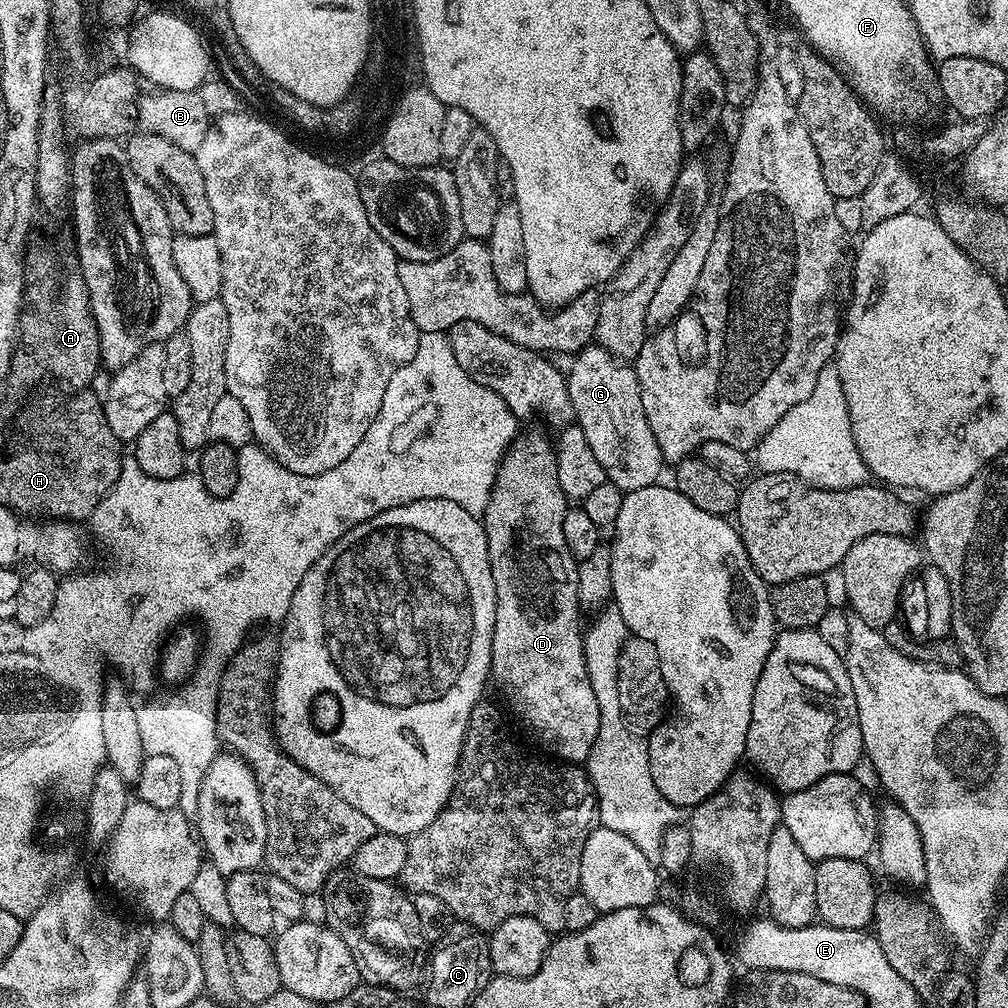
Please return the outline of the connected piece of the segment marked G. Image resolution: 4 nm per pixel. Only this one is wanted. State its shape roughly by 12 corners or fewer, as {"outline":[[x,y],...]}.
{"outline":[[605,348],[567,369],[575,423],[624,492],[666,461],[635,367]]}

